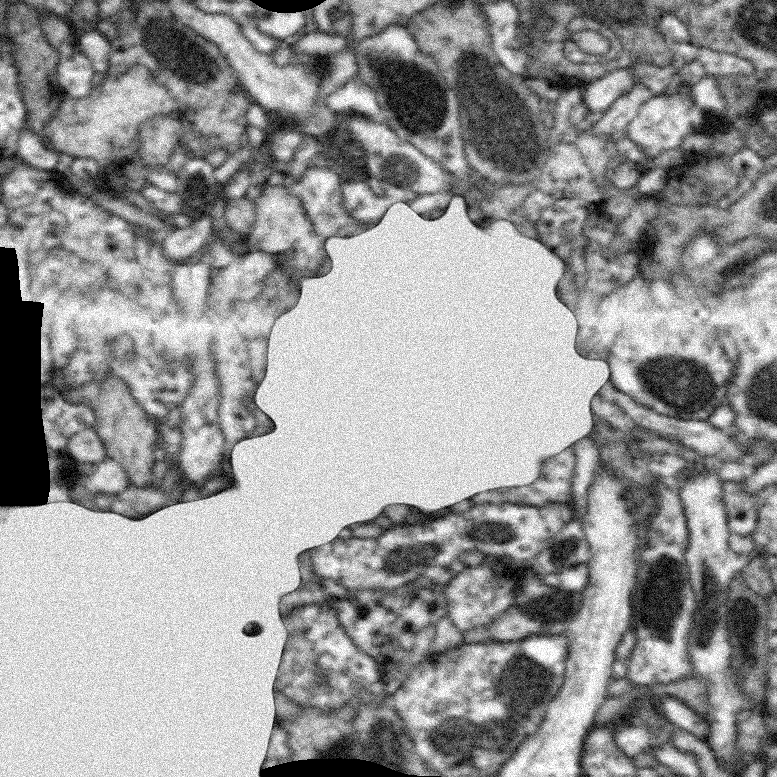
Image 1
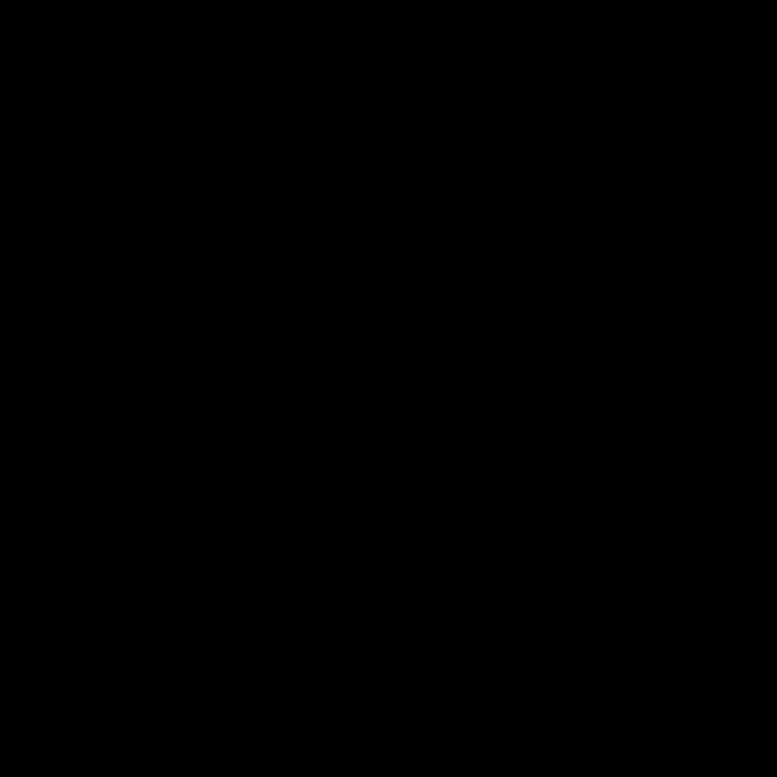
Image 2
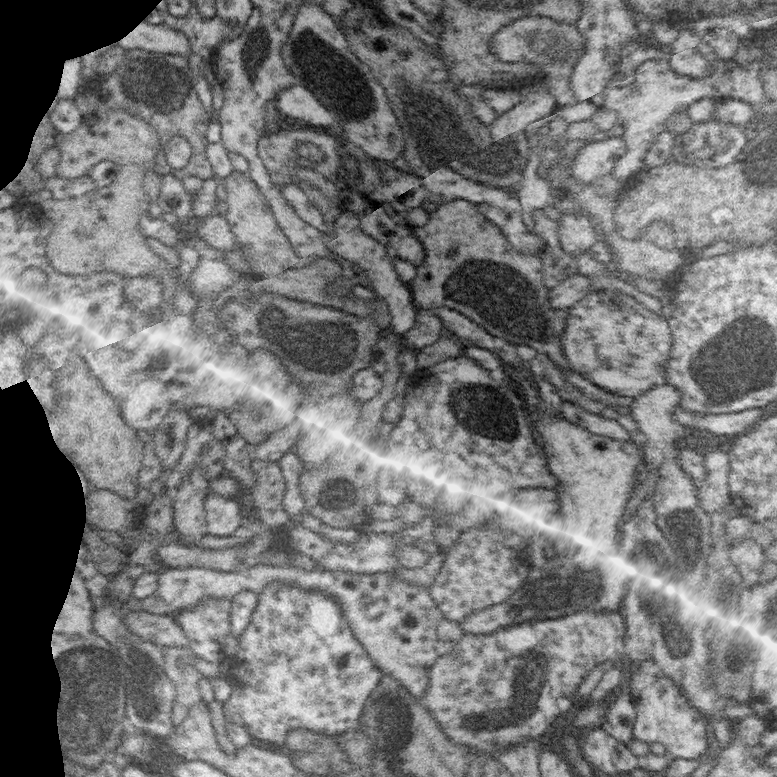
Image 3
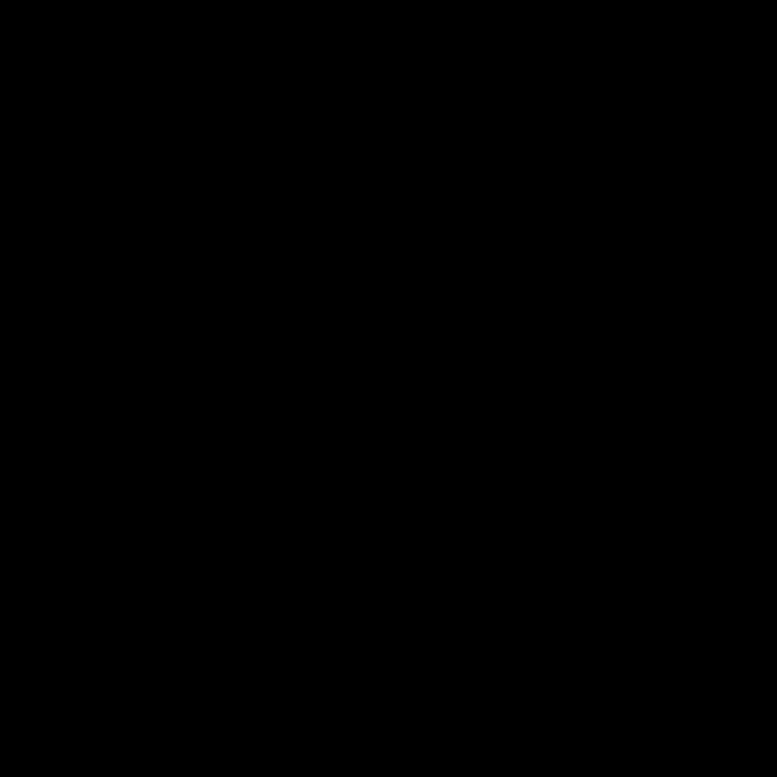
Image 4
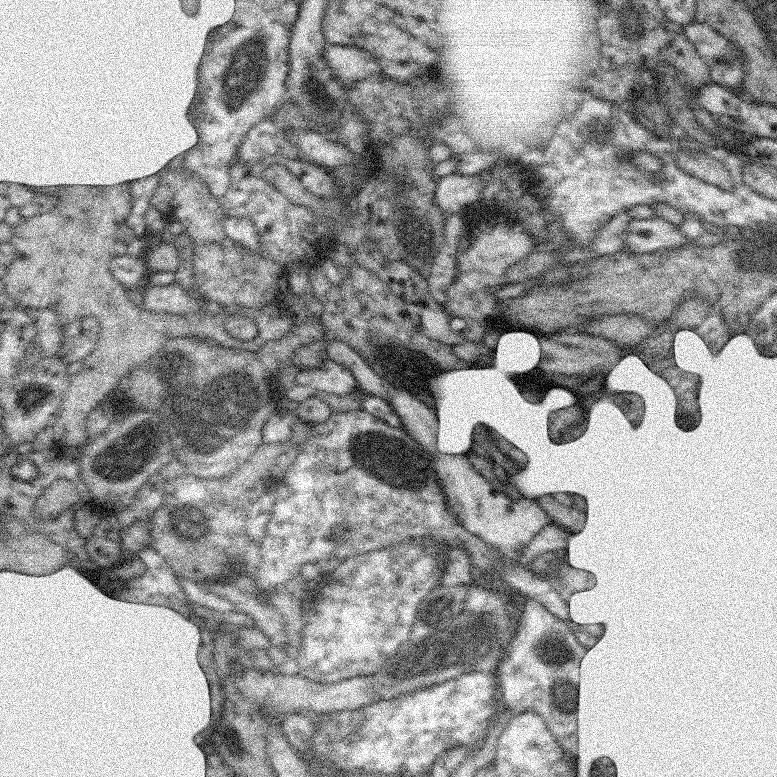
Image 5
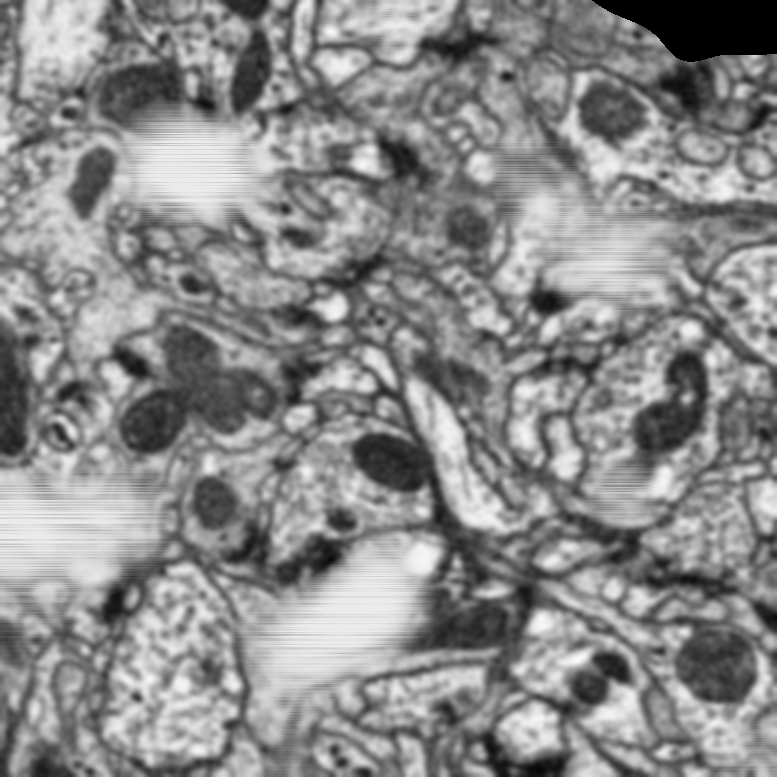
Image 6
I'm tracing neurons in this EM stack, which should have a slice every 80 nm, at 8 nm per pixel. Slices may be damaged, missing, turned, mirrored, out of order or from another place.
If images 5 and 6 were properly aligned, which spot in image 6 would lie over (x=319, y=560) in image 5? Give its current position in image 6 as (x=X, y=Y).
(x=323, y=541)

